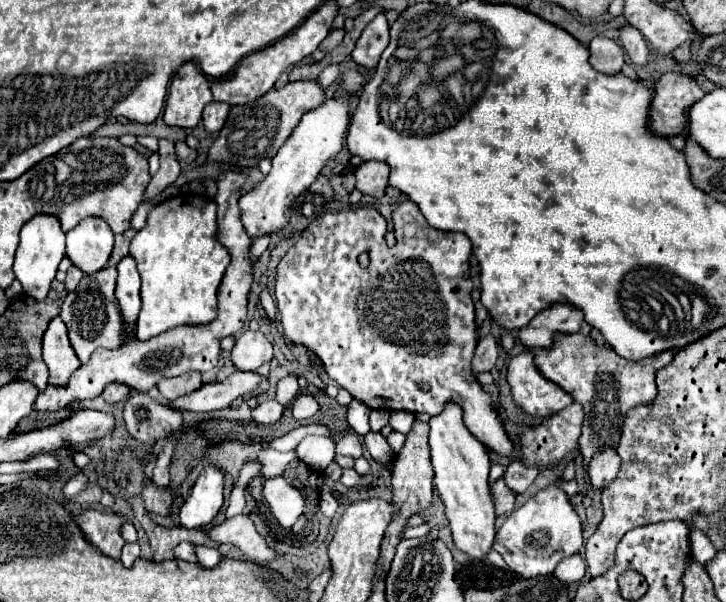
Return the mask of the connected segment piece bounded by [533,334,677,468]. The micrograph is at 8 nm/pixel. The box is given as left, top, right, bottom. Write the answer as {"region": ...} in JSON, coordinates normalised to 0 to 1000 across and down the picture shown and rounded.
{"region":[[[767,555],[759,578],[737,578],[734,585],[740,615],[759,635],[770,638],[778,651],[789,658],[792,668],[803,674],[806,698],[798,741],[809,777],[817,751],[825,751],[833,741],[850,741],[864,681],[877,671],[891,671],[905,658],[902,618],[919,608],[933,581],[916,581],[905,591],[883,595],[875,601],[850,591],[850,585],[842,575],[820,575],[817,561],[811,558]]]}

